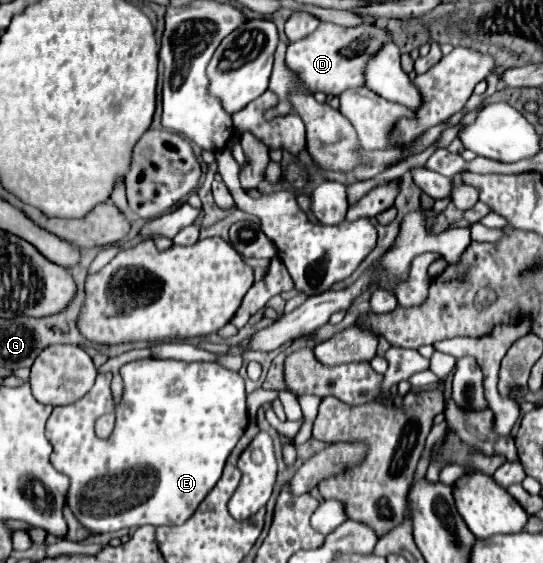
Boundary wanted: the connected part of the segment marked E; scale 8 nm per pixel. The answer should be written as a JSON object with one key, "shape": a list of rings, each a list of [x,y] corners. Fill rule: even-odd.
{"shape":[[[144,358],[144,360],[136,360],[136,362],[130,362],[130,364],[124,364],[120,368],[120,376],[122,376],[122,382],[124,382],[124,390],[122,390],[122,398],[120,402],[114,402],[112,398],[112,374],[106,372],[106,374],[98,374],[96,378],[96,384],[92,386],[92,390],[80,398],[76,404],[68,404],[64,408],[54,408],[52,416],[48,418],[48,424],[46,424],[46,438],[50,440],[50,444],[54,446],[54,452],[52,452],[52,466],[66,474],[70,478],[70,488],[68,488],[68,494],[66,494],[66,504],[68,508],[72,510],[72,514],[76,516],[76,520],[88,528],[90,532],[94,534],[104,534],[104,532],[116,532],[116,530],[122,530],[122,528],[138,528],[138,526],[144,526],[144,524],[152,524],[152,526],[168,526],[168,524],[182,524],[186,522],[194,510],[198,508],[198,504],[206,498],[206,494],[216,486],[216,482],[220,480],[220,474],[222,474],[222,468],[226,464],[226,458],[230,456],[230,452],[234,450],[236,442],[240,440],[240,436],[244,434],[246,430],[246,424],[248,424],[248,408],[246,408],[246,392],[244,392],[244,378],[238,374],[238,372],[232,372],[224,366],[220,366],[218,362],[176,362],[176,360],[154,360],[154,358]],[[114,412],[116,414],[116,426],[110,434],[110,438],[98,438],[94,434],[94,422],[104,416],[104,414],[110,414]]]}

